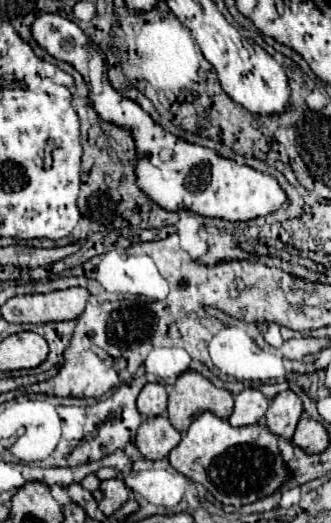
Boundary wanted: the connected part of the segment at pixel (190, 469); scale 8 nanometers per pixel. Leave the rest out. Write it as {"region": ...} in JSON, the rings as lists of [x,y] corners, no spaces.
{"region":[[[203,412],[169,452],[169,464],[189,480],[203,484],[221,504],[243,506],[273,494],[289,478],[277,442],[279,438],[261,424],[233,428],[227,420]]]}

